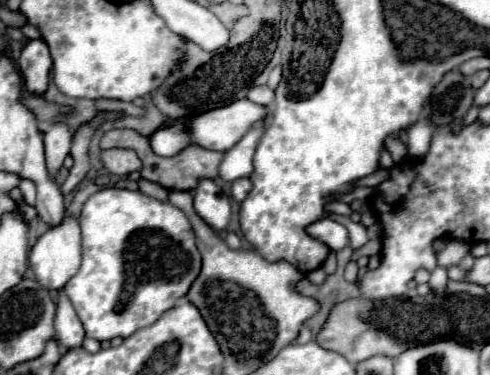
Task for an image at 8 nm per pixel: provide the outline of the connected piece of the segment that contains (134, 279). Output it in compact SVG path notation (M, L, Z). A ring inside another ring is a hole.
M104 189L94 193L80 215L82 229L82 265L80 271L66 283L64 293L72 301L78 317L86 327L86 335L98 341L110 341L114 337L130 337L138 329L144 329L160 319L160 315L172 309L182 297L186 297L190 285L200 273L202 257L194 243L194 231L186 215L168 201L158 201L142 191L128 189Z

